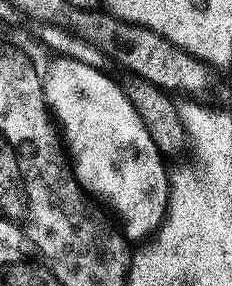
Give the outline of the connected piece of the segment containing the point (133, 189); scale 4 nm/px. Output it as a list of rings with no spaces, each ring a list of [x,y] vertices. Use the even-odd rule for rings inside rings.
[[[56,57],[51,61],[48,72],[42,75],[44,96],[62,132],[76,180],[89,195],[112,206],[124,218],[125,239],[147,240],[160,230],[168,212],[170,171],[164,168],[165,156],[154,145],[123,86],[116,84],[107,70],[99,71],[73,59]]]

